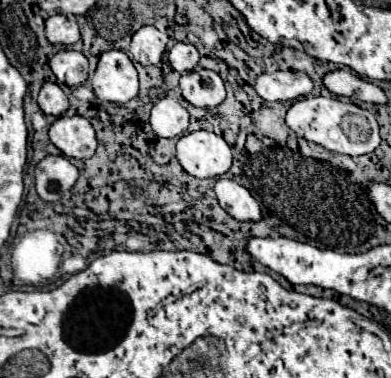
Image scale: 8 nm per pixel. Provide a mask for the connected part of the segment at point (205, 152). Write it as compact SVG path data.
M194 131L180 137L176 157L188 175L200 179L220 177L232 165L228 143L210 131Z

